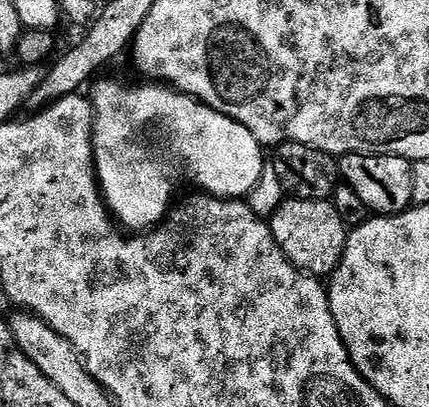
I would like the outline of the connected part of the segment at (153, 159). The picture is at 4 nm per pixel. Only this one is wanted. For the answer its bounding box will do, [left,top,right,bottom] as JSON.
[89,81,265,235]

